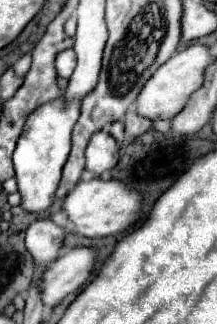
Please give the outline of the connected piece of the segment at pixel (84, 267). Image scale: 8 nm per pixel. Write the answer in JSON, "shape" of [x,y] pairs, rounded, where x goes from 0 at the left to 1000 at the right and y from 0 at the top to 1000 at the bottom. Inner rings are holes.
{"shape":[[[332,765],[304,784],[286,784],[184,858],[175,895],[194,914],[194,932],[212,951],[249,951],[276,938],[276,926],[350,901],[396,858],[415,852],[433,827],[442,778],[415,765]]]}

